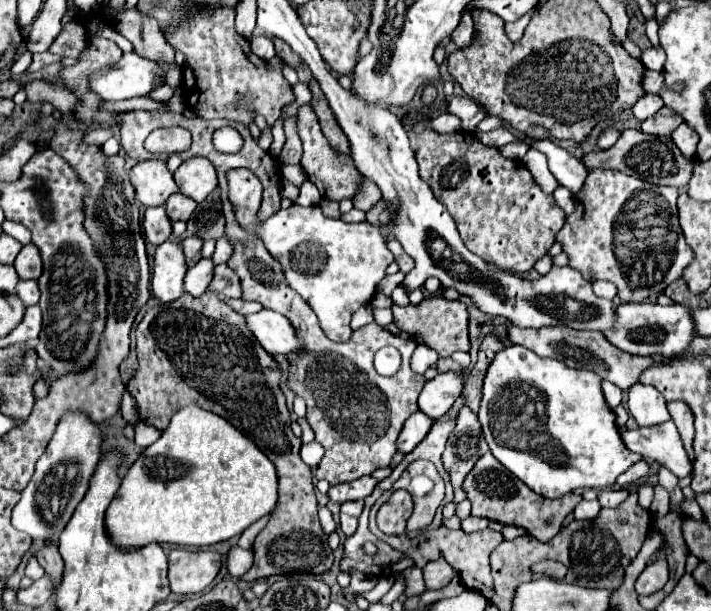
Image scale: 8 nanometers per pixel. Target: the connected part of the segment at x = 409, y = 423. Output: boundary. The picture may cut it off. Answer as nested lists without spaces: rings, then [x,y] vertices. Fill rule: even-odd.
[[[423,412],[411,414],[405,420],[403,430],[397,438],[397,452],[403,452],[403,454],[411,452],[423,440],[423,436],[429,432],[431,424],[433,424],[433,420],[429,420],[429,416],[425,416]]]

